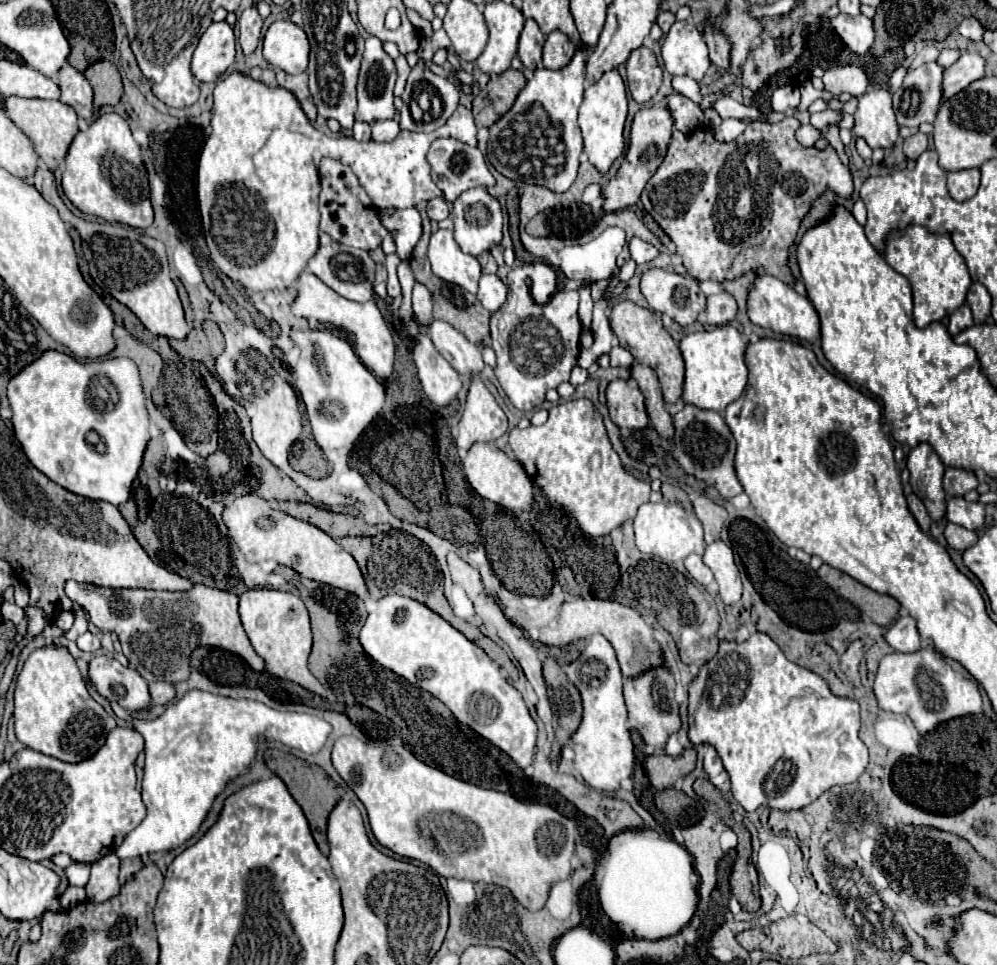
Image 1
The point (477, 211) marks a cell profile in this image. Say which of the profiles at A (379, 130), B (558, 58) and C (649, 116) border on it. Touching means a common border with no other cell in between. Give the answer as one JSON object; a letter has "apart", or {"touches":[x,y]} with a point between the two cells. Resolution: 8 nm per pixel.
{"A":"apart","B":"apart","C":"apart"}

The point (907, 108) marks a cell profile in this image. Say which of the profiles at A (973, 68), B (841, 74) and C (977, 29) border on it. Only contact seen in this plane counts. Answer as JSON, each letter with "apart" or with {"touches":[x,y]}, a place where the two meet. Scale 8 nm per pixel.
{"A":{"touches":[941,84]},"B":"apart","C":"apart"}

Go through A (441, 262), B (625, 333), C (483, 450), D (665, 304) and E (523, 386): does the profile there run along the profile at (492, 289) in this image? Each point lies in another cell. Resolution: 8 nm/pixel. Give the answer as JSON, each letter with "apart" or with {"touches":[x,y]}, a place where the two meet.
{"A":{"touches":[478,283]},"B":"apart","C":"apart","D":"apart","E":{"touches":[507,296]}}

